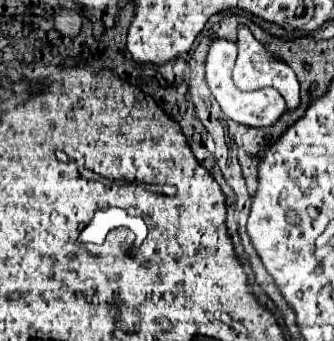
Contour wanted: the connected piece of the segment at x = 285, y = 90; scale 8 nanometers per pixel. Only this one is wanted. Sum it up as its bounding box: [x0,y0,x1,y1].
[232,27,300,111]

